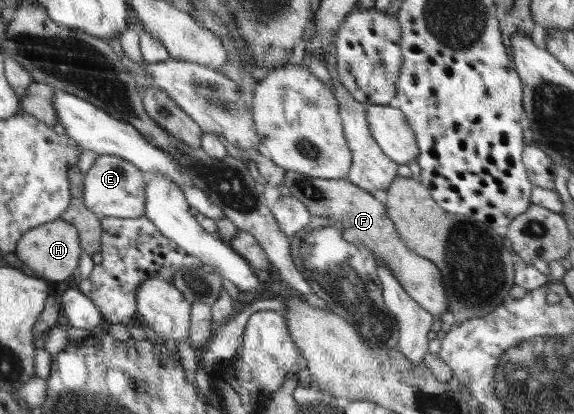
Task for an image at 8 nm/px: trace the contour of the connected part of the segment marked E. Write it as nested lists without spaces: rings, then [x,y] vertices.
[[[100,155],[86,175],[86,207],[101,218],[138,218],[145,213],[147,174],[117,155]]]

